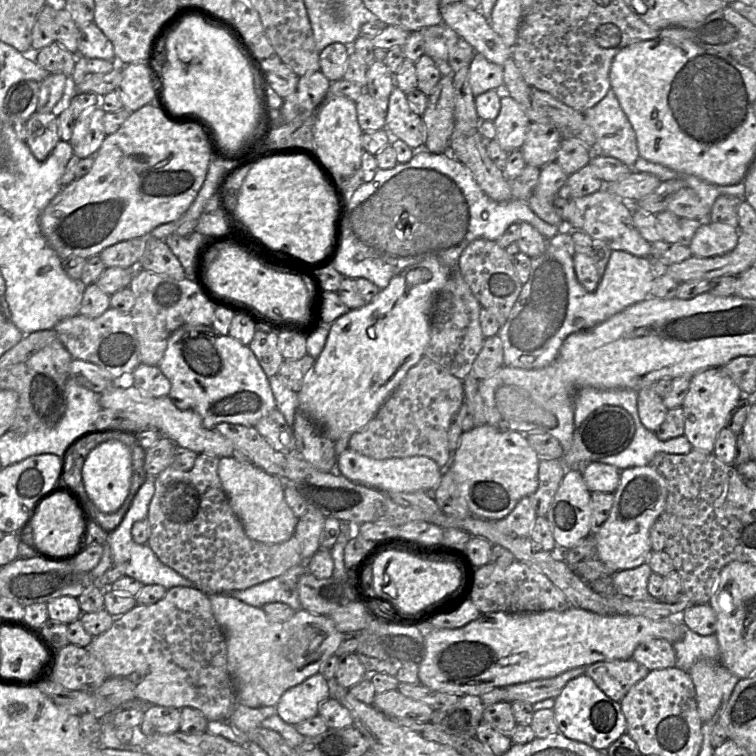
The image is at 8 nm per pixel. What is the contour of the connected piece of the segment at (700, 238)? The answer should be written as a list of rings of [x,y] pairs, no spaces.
[[[702,221],[689,249],[694,257],[714,257],[731,252],[737,245],[739,229],[723,223]]]

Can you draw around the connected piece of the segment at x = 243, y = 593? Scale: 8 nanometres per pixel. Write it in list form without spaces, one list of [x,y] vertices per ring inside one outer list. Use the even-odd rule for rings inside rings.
[[[304,562],[288,569],[280,576],[247,589],[218,594],[228,594],[257,608],[262,608],[268,603],[280,602],[289,605],[297,611],[302,608],[298,595],[298,581],[307,572]]]

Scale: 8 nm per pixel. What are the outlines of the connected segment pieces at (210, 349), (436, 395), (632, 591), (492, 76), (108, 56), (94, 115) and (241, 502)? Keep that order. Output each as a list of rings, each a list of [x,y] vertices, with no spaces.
[[[183,325],[168,338],[168,343],[158,367],[168,378],[171,388],[168,396],[180,410],[197,412],[208,429],[218,423],[228,422],[254,426],[276,407],[276,400],[269,384],[269,377],[264,372],[258,359],[248,345],[241,343],[229,334],[223,335],[212,325]]]
[[[423,356],[369,423],[349,437],[349,448],[374,459],[426,456],[440,468],[448,468],[451,461],[448,430],[463,403],[463,380]]]
[[[647,563],[639,567],[615,572],[611,578],[613,592],[635,600],[649,599],[647,585],[652,570]]]
[[[476,52],[468,66],[468,83],[474,97],[503,86],[503,67]]]
[[[94,22],[86,25],[80,25],[79,27],[79,56],[100,58],[109,61],[116,60],[112,42]]]
[[[95,107],[84,119],[77,119],[69,143],[79,158],[93,157],[100,149],[106,132],[103,124],[105,111]]]
[[[220,457],[218,475],[230,505],[241,521],[246,535],[257,542],[276,544],[294,535],[297,518],[284,497],[280,480],[246,458]]]

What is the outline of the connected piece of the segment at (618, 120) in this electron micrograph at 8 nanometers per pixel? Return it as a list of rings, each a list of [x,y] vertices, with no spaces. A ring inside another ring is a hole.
[[[610,89],[595,106],[583,113],[596,138],[596,151],[620,160],[631,168],[640,157],[636,134],[622,110],[615,93]]]

